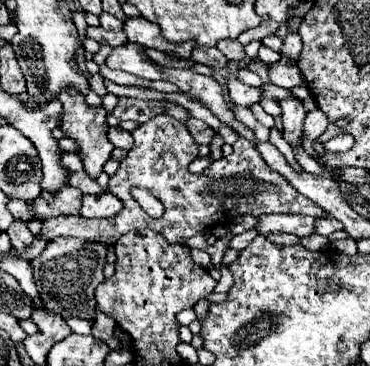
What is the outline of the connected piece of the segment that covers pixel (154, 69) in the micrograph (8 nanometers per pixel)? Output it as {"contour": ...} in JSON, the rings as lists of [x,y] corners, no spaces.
{"contour":[[[127,42],[125,46],[113,48],[113,52],[109,54],[109,58],[105,60],[105,64],[113,70],[125,70],[129,74],[135,74],[139,78],[147,78],[147,80],[159,80],[165,78],[165,74],[161,72],[161,66],[155,64],[143,50],[143,46]]]}

